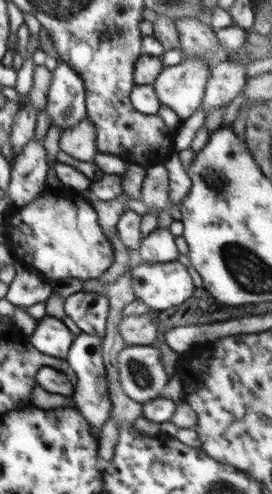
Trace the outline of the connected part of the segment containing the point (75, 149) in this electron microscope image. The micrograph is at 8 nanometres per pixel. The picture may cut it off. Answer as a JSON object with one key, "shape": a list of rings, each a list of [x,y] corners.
{"shape":[[[87,117],[73,127],[63,129],[59,145],[73,159],[93,162],[98,152],[94,123]]]}

